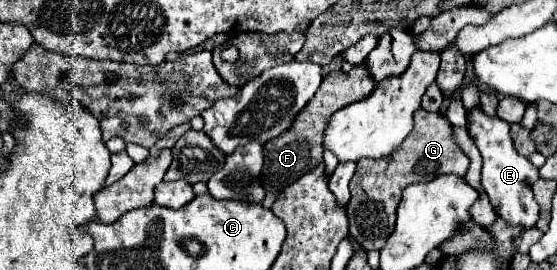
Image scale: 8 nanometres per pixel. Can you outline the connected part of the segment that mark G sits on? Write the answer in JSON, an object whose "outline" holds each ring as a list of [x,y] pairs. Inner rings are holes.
{"outline":[[[417,109],[415,111],[415,127],[411,131],[411,137],[407,137],[407,141],[403,141],[403,145],[399,145],[399,149],[395,149],[395,153],[391,153],[391,157],[383,157],[377,161],[371,159],[361,159],[357,163],[357,173],[349,183],[351,189],[351,201],[347,205],[347,215],[349,215],[349,235],[365,249],[381,249],[385,239],[393,233],[395,227],[395,211],[397,205],[401,201],[401,191],[411,185],[411,183],[421,183],[421,181],[431,181],[437,175],[457,175],[457,177],[465,177],[469,169],[469,157],[461,151],[461,147],[457,145],[455,137],[453,137],[453,127],[451,123],[445,119],[443,113],[429,113],[425,109]]]}

